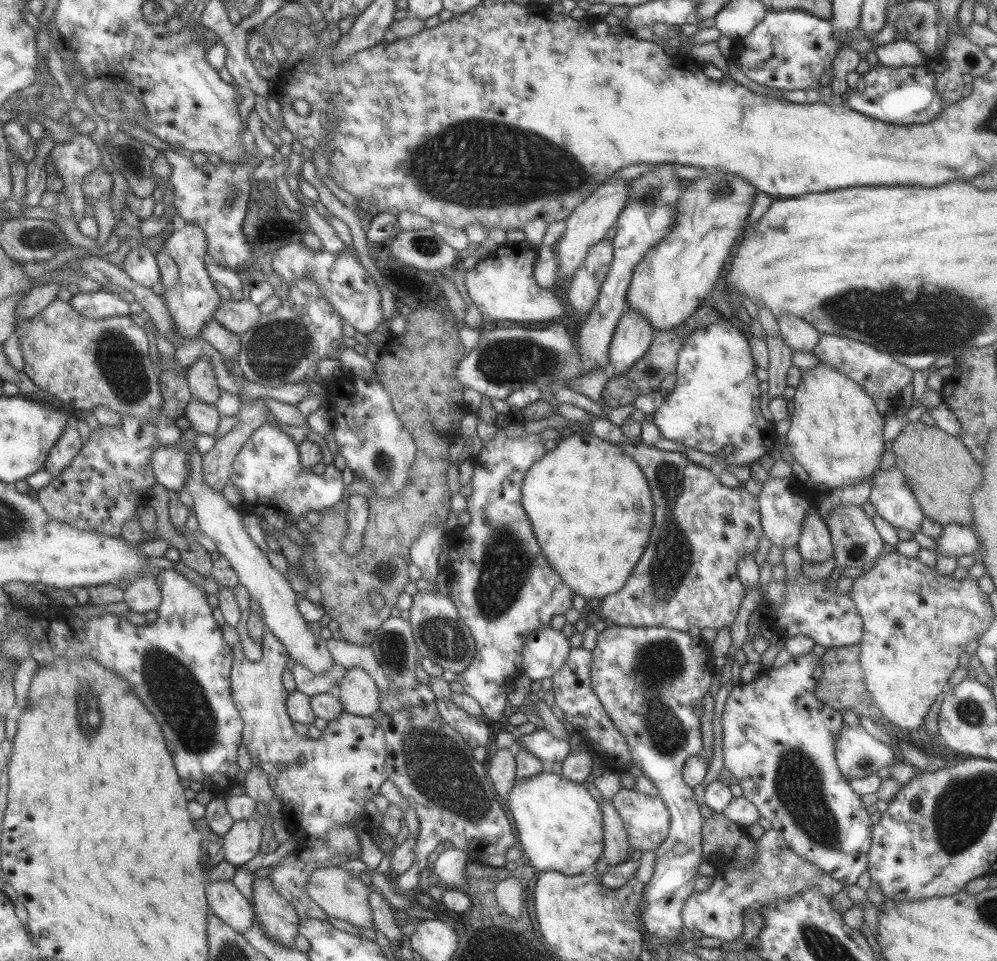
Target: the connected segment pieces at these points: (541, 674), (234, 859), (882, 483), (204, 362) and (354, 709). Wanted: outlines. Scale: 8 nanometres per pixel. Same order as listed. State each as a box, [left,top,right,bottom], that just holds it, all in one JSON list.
[[521,628,569,681],[221,817,262,866],[868,465,923,533],[186,356,219,404],[335,667,381,716]]

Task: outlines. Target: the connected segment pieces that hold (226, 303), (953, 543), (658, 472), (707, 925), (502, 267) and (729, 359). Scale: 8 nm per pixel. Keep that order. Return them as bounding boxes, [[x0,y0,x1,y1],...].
[[212,298,259,335],[935,523,980,556],[599,442,763,632],[681,828,843,940],[463,241,564,322],[652,319,773,466]]

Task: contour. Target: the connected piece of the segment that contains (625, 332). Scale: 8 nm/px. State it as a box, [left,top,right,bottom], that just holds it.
[606,309,654,376]

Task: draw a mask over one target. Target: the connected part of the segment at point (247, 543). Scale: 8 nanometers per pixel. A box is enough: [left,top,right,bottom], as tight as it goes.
[185,447,334,676]

